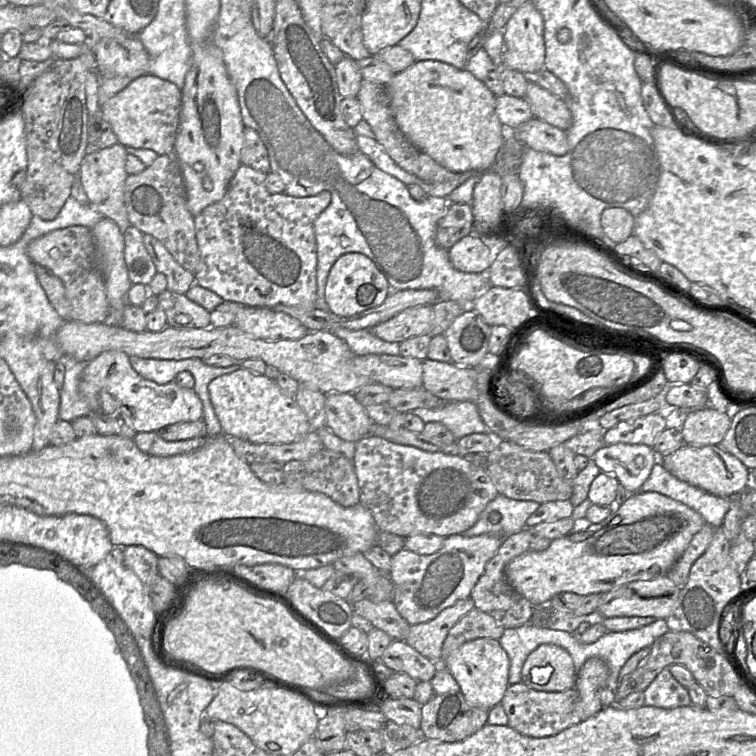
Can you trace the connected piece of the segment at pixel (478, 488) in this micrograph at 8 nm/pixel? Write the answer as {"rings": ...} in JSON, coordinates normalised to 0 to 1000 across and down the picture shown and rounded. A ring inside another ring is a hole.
{"rings":[[[489,574],[471,585],[467,607],[475,642],[475,665],[491,679],[497,696],[505,704],[536,712],[550,706],[575,706],[589,712],[612,706],[631,690],[644,667],[659,655],[642,620],[642,602],[607,603],[565,598]]]}

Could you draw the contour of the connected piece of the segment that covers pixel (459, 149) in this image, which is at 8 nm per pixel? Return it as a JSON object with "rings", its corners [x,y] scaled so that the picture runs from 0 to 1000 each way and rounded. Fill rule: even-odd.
{"rings":[[[578,79],[550,81],[537,93],[522,97],[509,112],[509,118],[519,152],[530,175],[544,190],[567,205],[579,217],[599,228],[646,226],[652,220],[657,202],[667,189],[665,164],[656,149],[656,127],[644,116],[639,107],[631,104],[624,97],[616,91],[606,91],[595,85]]]}

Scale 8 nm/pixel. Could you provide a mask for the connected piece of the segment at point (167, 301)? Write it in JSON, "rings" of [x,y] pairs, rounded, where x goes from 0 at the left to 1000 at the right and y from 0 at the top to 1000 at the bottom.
{"rings":[[[220,382],[208,390],[210,406],[221,419],[221,431],[241,435],[279,433],[278,413],[269,405],[253,398],[245,389]]]}

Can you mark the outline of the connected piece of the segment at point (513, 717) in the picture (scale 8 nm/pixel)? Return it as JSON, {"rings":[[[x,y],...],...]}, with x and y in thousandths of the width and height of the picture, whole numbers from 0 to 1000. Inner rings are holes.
{"rings":[[[689,901],[679,906],[673,905],[663,933],[672,948],[672,960],[705,976],[733,974],[770,954],[770,933],[761,910],[743,915],[712,914]]]}

